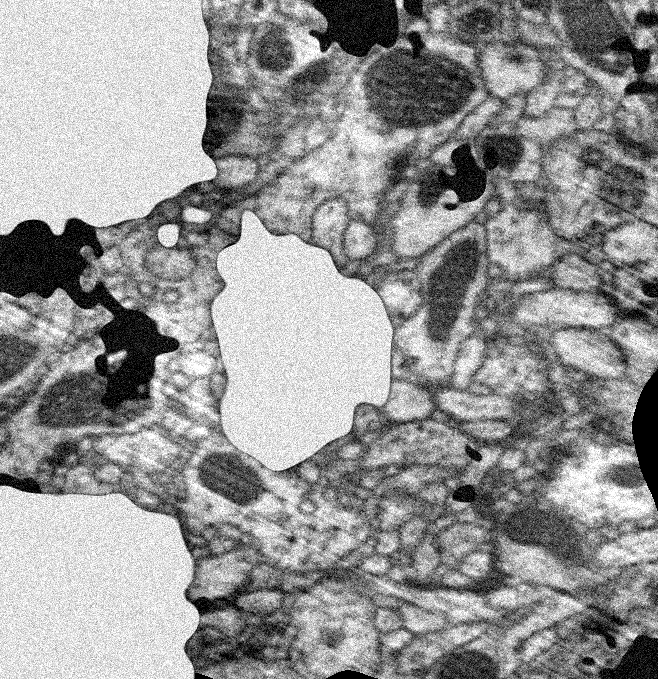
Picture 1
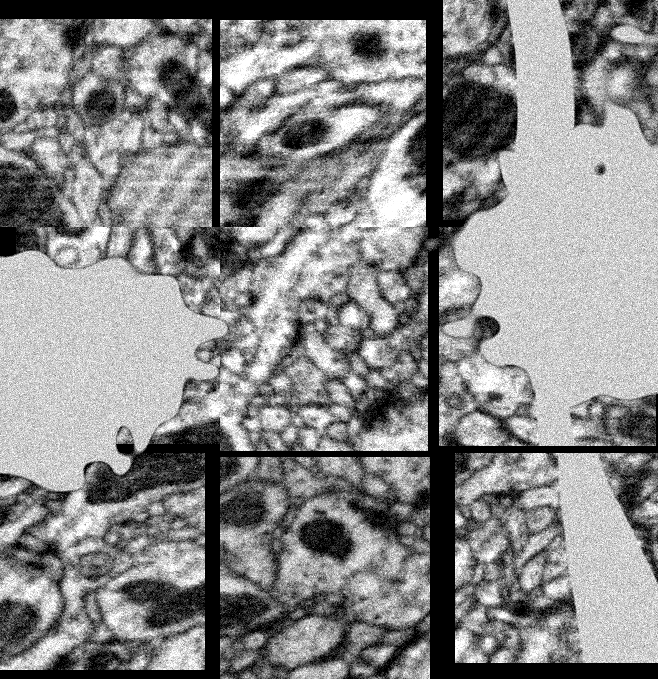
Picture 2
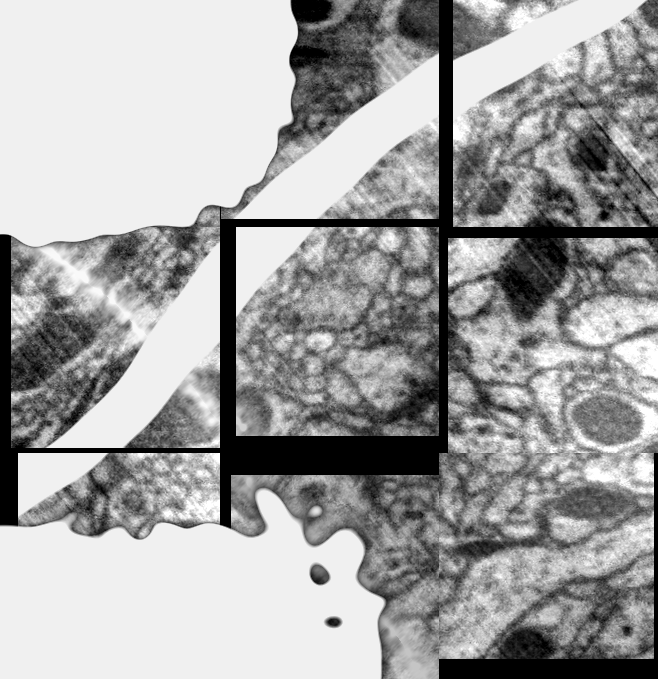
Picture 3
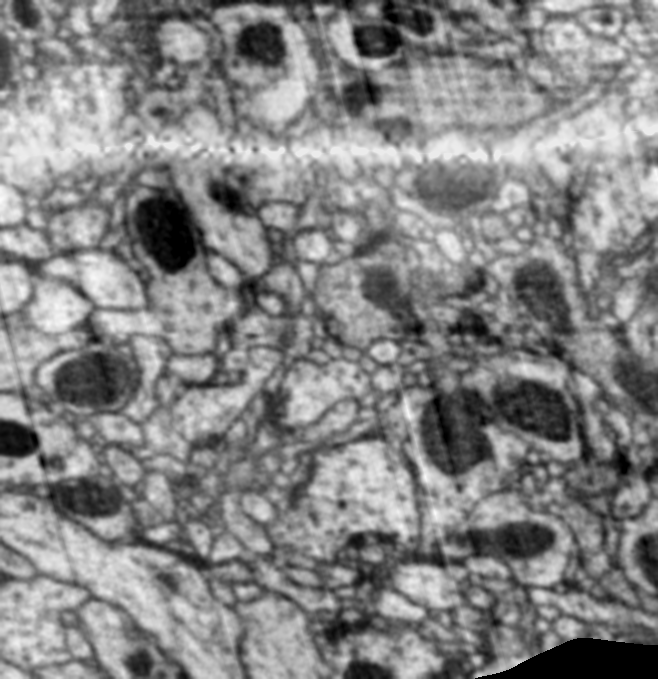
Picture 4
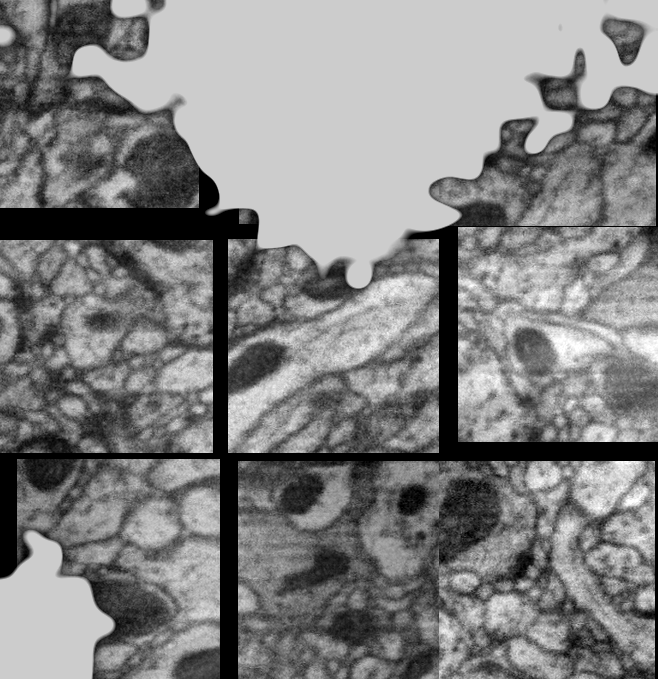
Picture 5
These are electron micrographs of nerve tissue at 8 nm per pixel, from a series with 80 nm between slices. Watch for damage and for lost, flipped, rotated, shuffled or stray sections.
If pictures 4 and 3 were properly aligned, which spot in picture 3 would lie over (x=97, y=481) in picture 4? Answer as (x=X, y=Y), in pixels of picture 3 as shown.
(x=578, y=485)

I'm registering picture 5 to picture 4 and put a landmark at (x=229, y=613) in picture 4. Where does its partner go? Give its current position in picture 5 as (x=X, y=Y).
(x=625, y=156)

